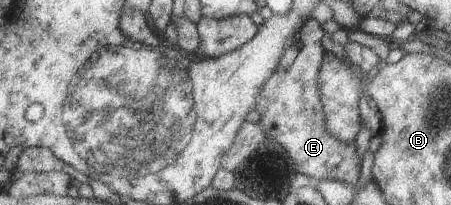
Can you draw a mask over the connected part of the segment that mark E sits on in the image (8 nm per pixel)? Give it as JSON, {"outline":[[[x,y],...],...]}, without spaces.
{"outline":[[[311,18],[304,22],[298,34],[299,52],[292,63],[285,70],[276,70],[265,79],[263,86],[257,95],[256,107],[254,110],[260,113],[259,125],[263,128],[266,141],[270,140],[281,145],[294,165],[297,165],[297,172],[313,178],[313,182],[324,180],[344,182],[353,188],[360,185],[361,158],[356,154],[354,142],[346,143],[344,140],[336,139],[327,130],[323,101],[319,92],[320,66],[324,59],[325,49],[321,39],[325,31],[316,19]]]}

